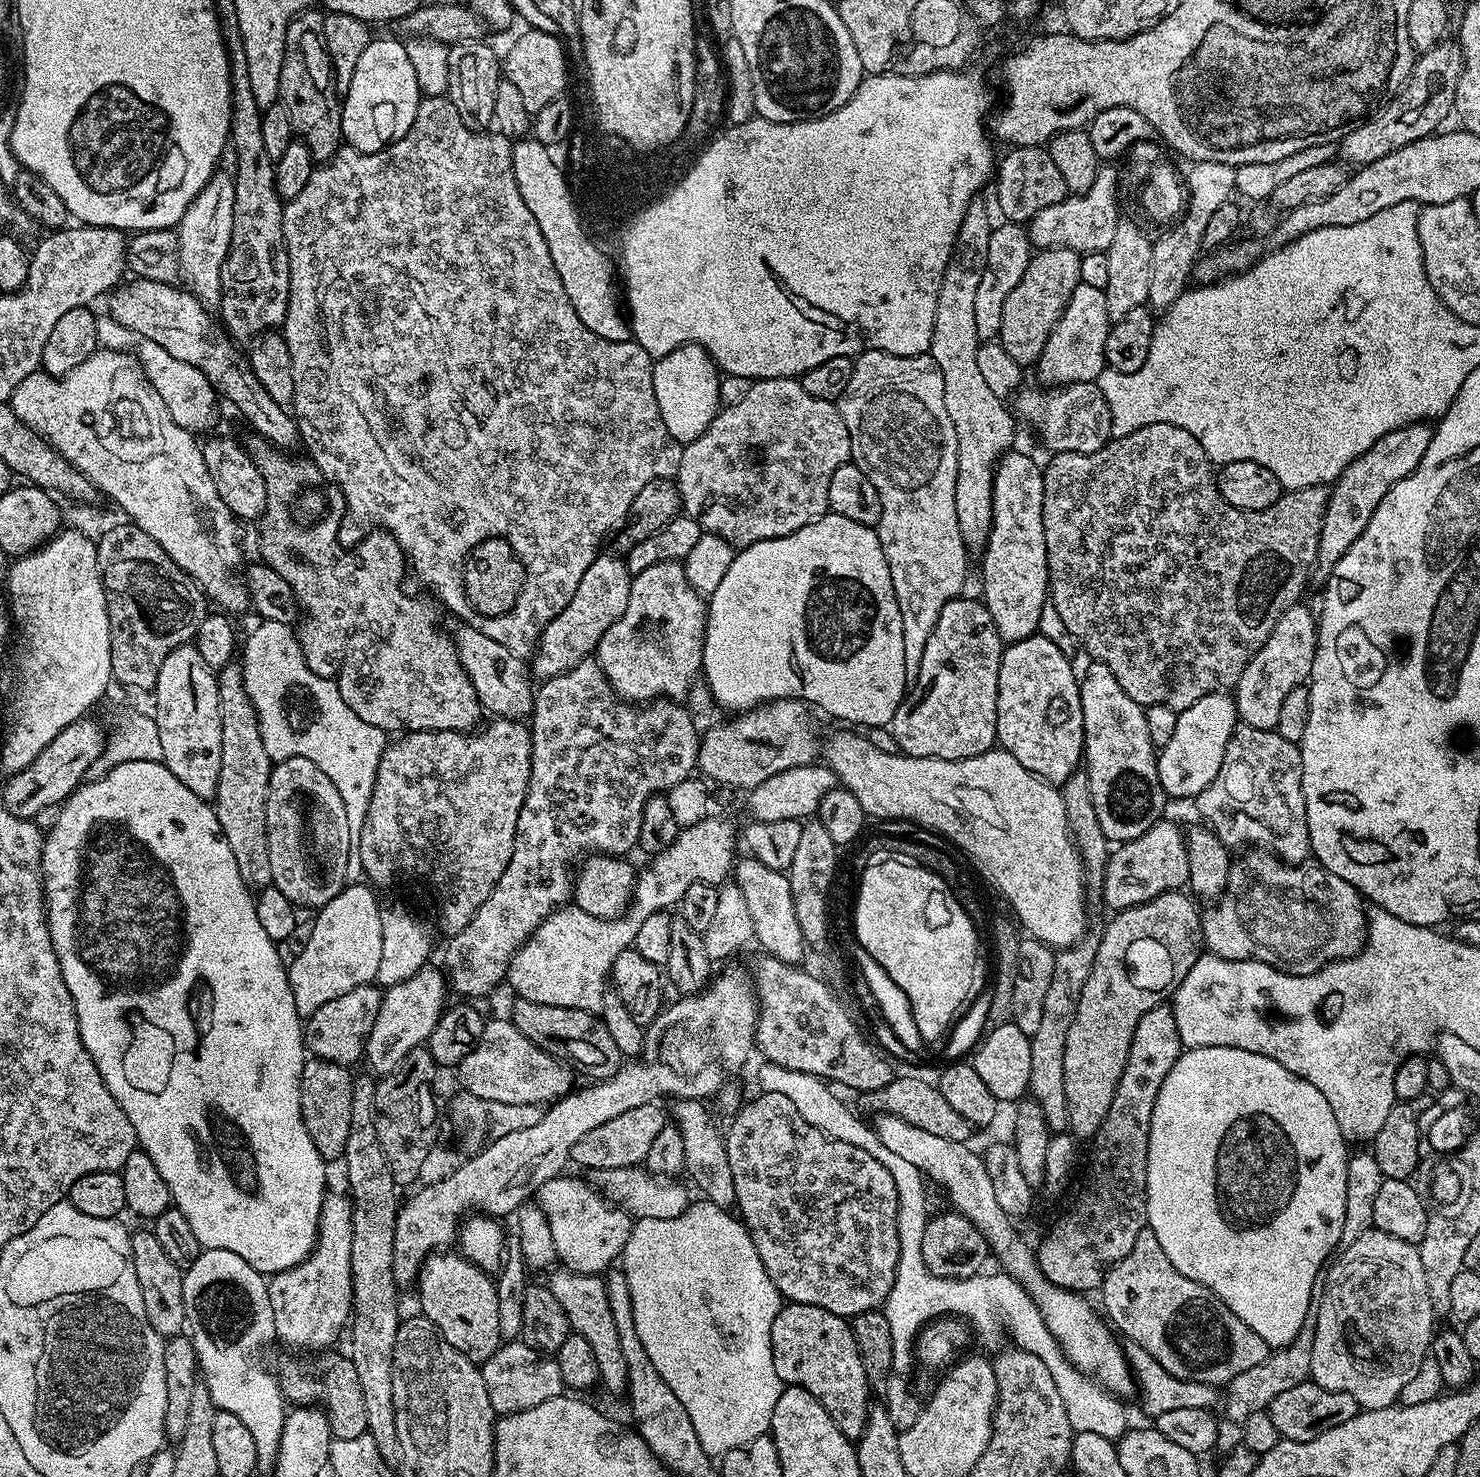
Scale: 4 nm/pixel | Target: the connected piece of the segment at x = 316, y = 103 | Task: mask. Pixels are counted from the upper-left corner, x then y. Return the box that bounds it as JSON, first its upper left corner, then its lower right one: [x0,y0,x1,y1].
[279,10,344,162]

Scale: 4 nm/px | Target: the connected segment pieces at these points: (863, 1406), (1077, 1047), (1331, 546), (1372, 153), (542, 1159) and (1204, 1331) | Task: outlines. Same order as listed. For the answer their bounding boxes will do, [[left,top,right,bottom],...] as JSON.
[[772,1303,872,1442],[1065,890,1204,1141],[1314,423,1433,578],[1339,42,1464,166],[392,1062,672,1286],[1103,1226,1270,1386]]

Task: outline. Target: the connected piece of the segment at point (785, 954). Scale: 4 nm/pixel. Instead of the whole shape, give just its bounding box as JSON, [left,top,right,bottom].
[734,855,806,966]

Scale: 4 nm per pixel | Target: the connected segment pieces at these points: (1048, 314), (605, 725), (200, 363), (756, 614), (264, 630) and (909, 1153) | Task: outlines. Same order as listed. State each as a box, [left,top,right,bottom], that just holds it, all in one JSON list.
[[998,248,1081,366],[446,658,701,998],[107,280,238,386],[702,511,909,729],[244,619,386,837],[874,1114,1134,1398]]

